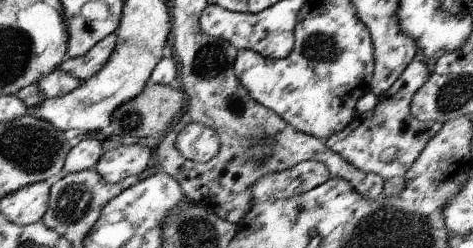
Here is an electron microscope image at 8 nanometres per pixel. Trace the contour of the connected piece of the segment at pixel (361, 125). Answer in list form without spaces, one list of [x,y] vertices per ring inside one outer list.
[[[424,58],[413,60],[401,74],[400,79],[388,89],[387,94],[380,96],[380,104],[374,110],[358,112],[355,119],[342,132],[331,136],[326,141],[326,146],[341,155],[343,159],[352,162],[357,169],[379,174],[385,181],[397,176],[405,177],[405,173],[413,165],[417,156],[425,149],[425,145],[435,137],[435,134],[442,126],[439,122],[422,122],[413,117],[410,110],[410,103],[414,93],[421,89],[421,86],[429,79],[429,76],[427,61]]]

